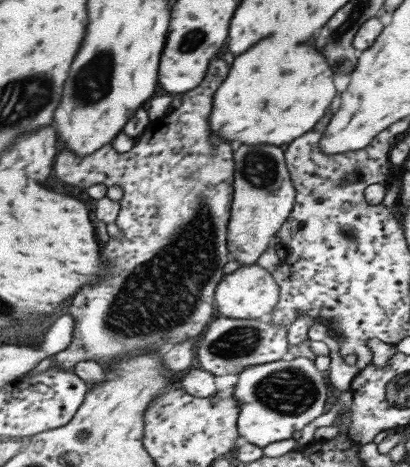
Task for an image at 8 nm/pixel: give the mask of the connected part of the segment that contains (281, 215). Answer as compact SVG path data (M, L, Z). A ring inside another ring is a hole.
M239 146L237 152L233 154L233 193L230 204L230 215L227 221L227 252L231 254L229 259L235 260L240 266L249 266L257 262L257 258L267 250L269 240L279 230L279 226L285 222L289 216L293 203L295 202L295 192L291 185L288 170L285 166L284 152L277 146Z

